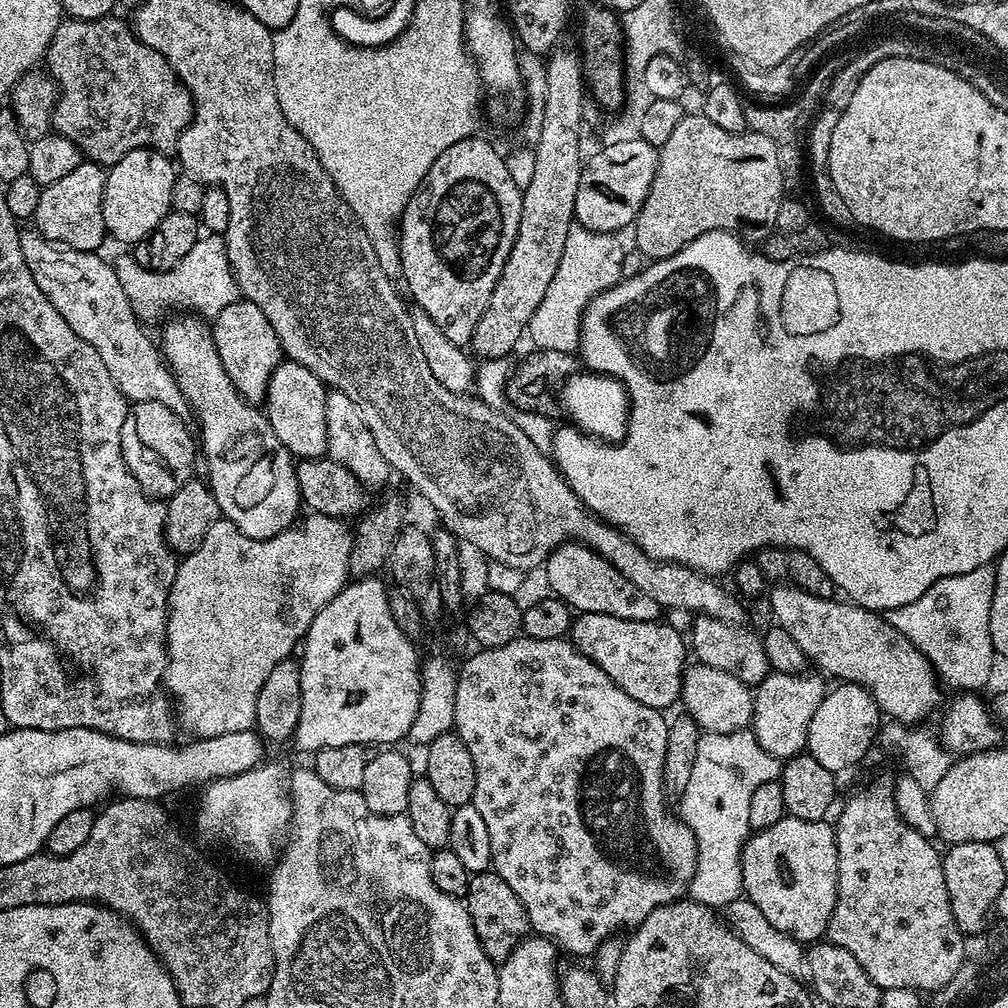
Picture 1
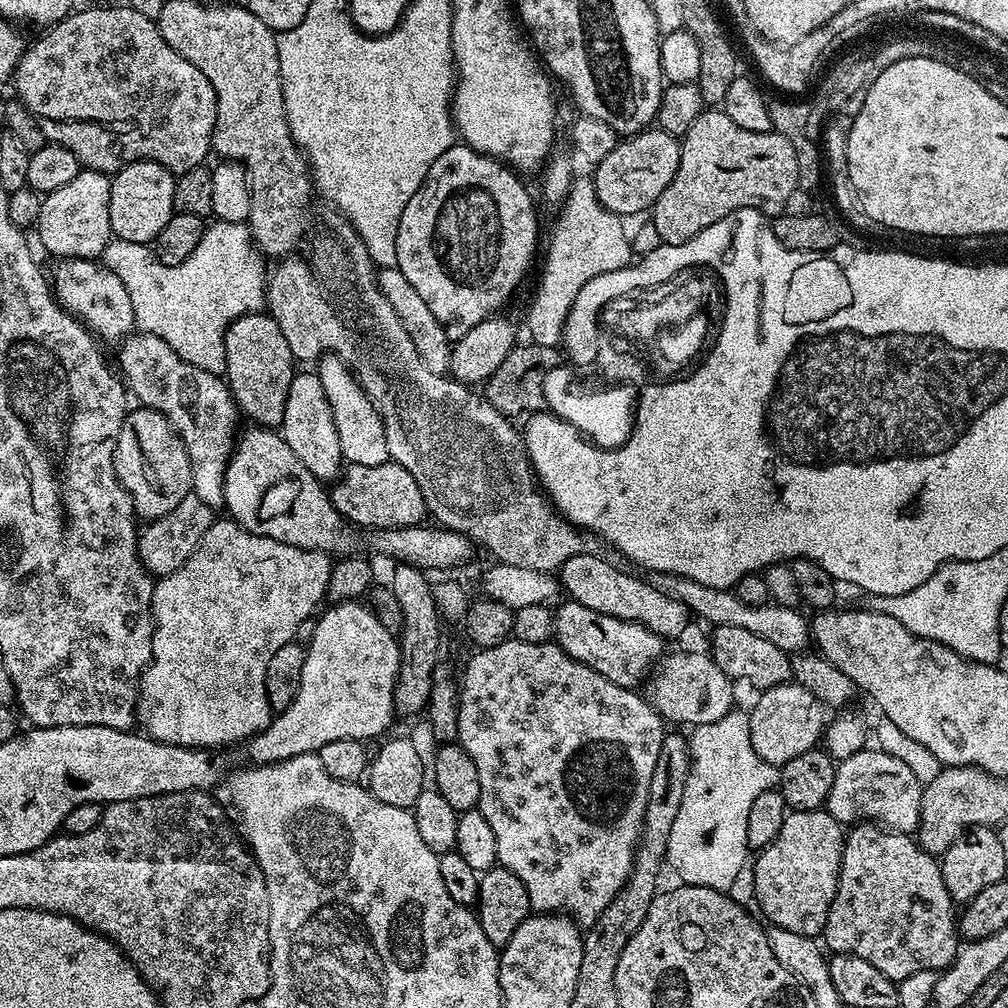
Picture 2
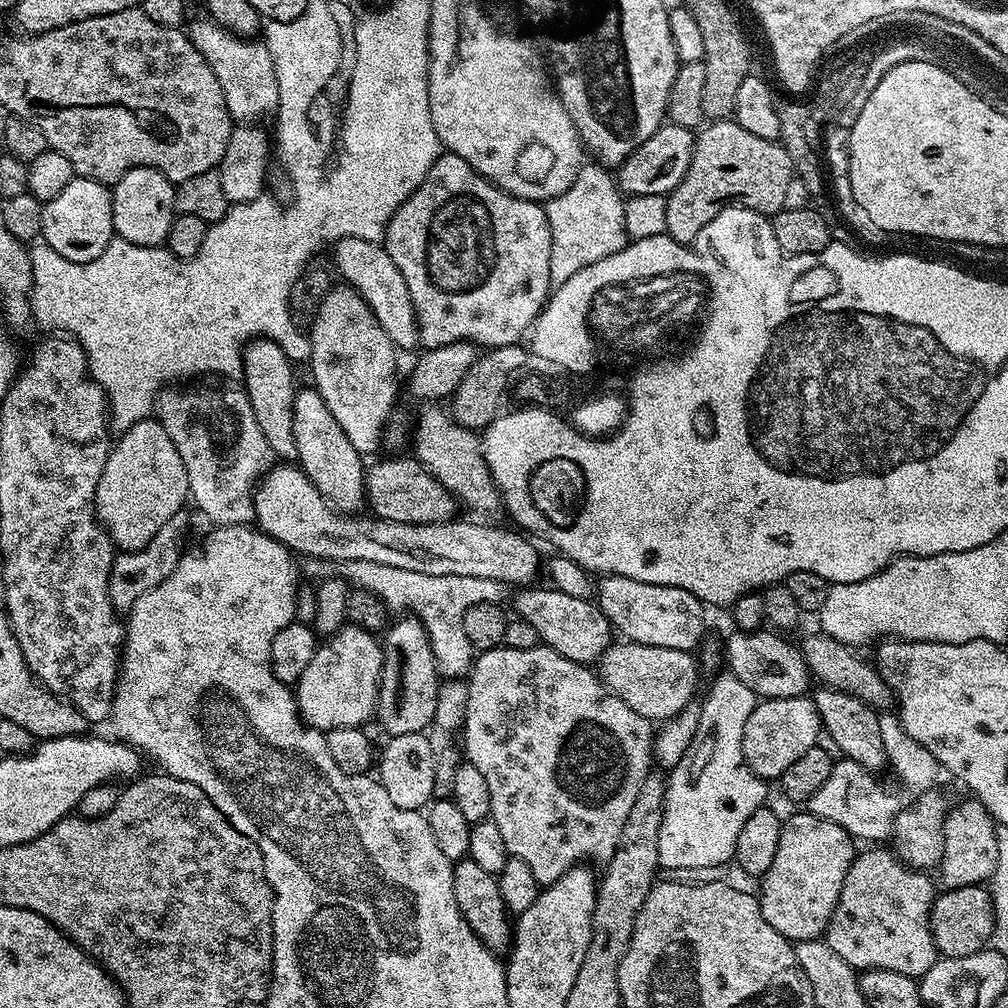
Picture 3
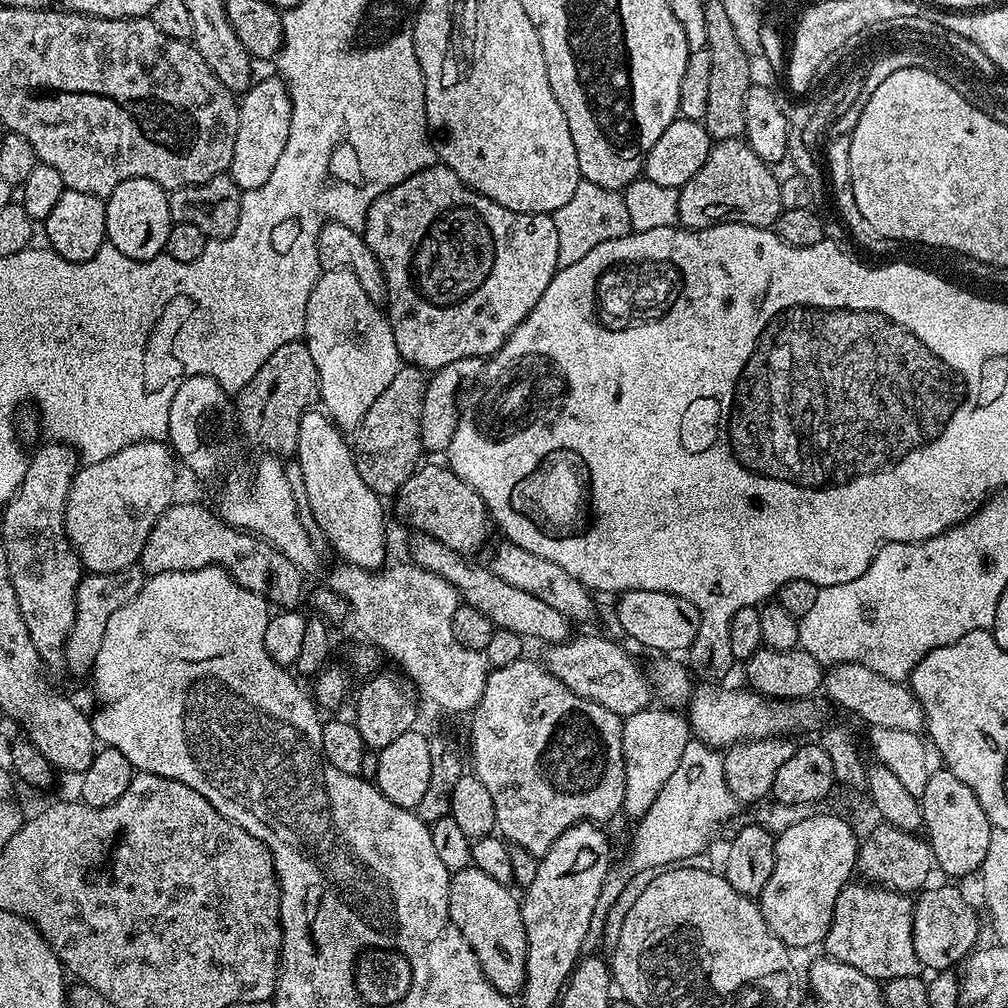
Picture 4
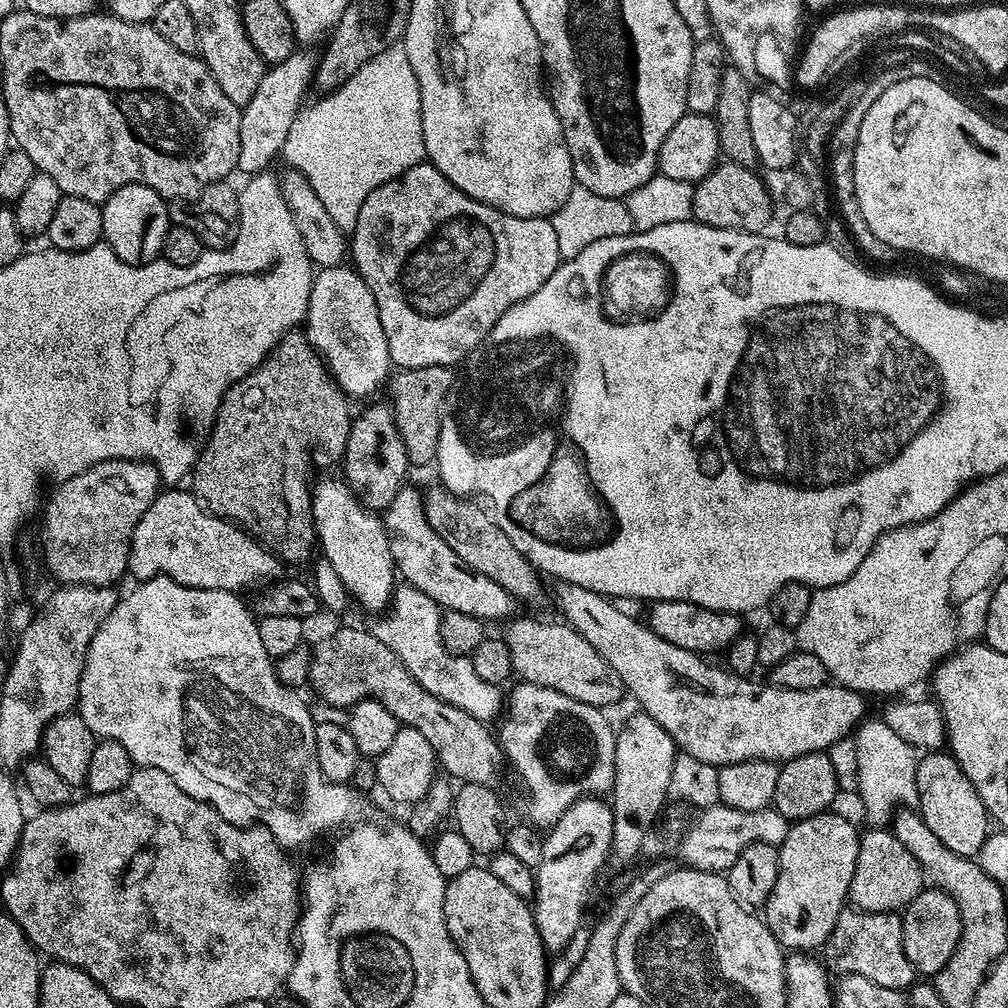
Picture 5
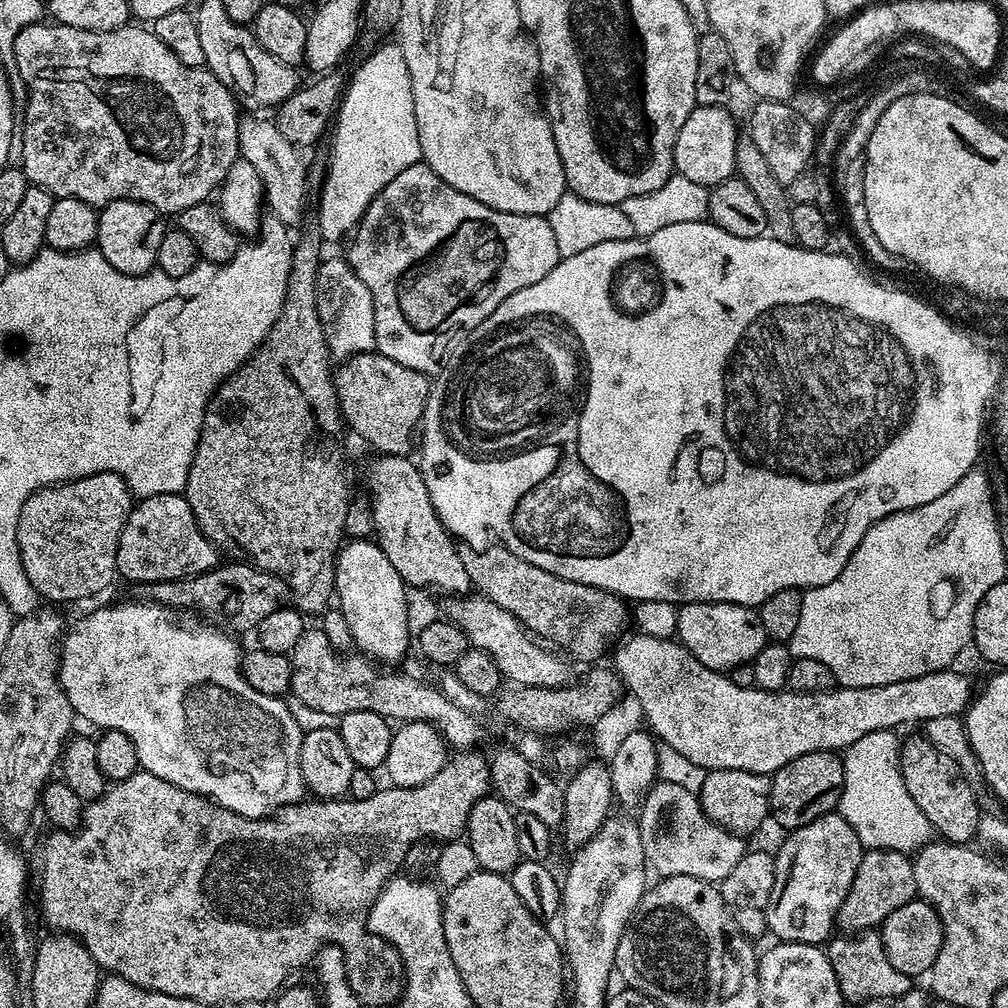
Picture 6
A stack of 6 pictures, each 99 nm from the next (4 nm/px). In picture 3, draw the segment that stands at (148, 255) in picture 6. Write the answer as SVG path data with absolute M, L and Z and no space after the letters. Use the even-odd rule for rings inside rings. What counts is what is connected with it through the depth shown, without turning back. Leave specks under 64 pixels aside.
M135 168L117 180L112 188L114 233L119 239L154 248L163 245L170 234L176 211L176 190L157 168Z

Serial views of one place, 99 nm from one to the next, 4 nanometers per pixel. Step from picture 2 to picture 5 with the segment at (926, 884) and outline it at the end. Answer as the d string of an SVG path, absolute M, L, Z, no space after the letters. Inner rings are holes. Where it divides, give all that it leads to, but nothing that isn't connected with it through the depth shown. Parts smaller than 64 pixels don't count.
M845 907L823 946L822 960L829 973L837 972L837 977L870 978L878 986L899 992L911 988L918 980L916 967L906 958L906 950L902 950L902 919L894 912L862 912Z

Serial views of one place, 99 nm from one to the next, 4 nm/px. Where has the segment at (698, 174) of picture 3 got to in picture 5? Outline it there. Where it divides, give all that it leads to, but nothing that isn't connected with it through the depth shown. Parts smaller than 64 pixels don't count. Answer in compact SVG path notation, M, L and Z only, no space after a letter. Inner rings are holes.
M717 163L694 187L692 214L696 223L739 232L763 233L767 229L764 227L772 220L772 196L756 174L741 164Z

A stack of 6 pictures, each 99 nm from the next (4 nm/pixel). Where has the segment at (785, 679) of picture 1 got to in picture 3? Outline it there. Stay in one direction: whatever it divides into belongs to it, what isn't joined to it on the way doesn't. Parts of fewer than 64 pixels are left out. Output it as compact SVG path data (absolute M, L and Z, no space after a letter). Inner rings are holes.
M811 695L794 696L790 698L774 698L773 700L761 699L755 710L746 718L746 726L742 730L742 754L755 776L760 776L765 782L775 781L791 764L798 762L806 750L817 747L816 739L822 729L820 715L816 709L815 699Z

